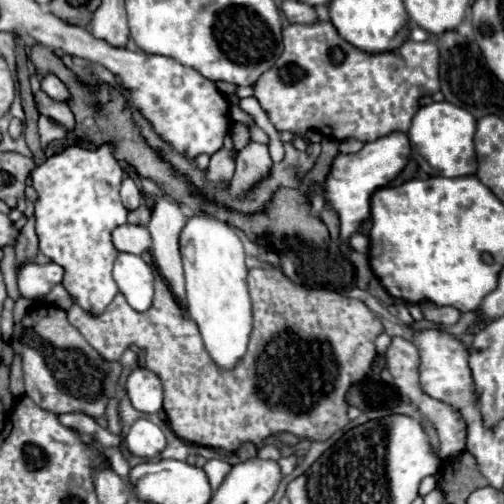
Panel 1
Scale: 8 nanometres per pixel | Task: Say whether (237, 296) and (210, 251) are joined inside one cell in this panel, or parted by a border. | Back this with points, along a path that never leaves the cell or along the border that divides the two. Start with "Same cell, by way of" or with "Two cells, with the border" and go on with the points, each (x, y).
Same cell, by way of (223, 274)

